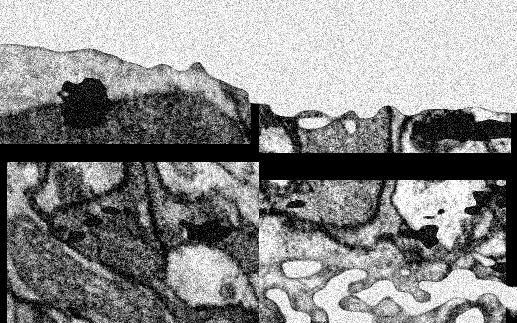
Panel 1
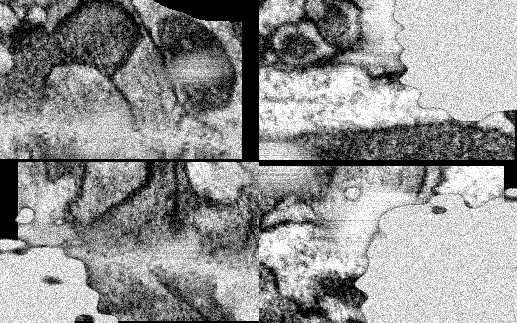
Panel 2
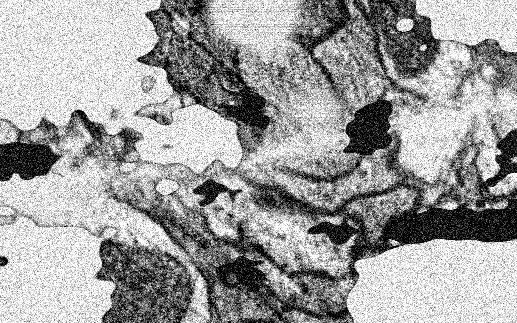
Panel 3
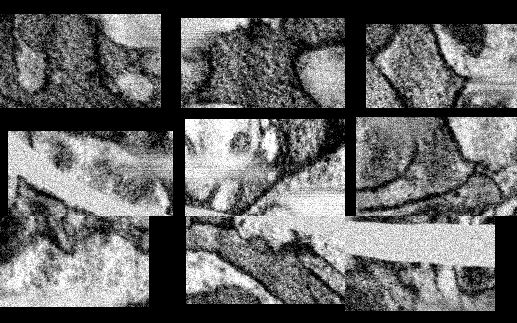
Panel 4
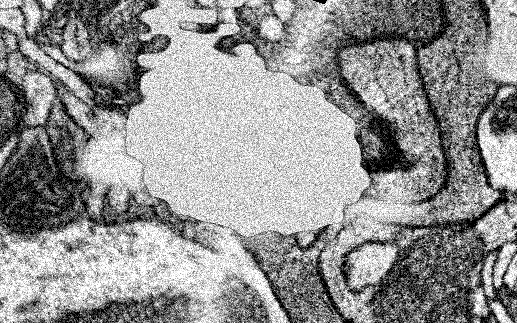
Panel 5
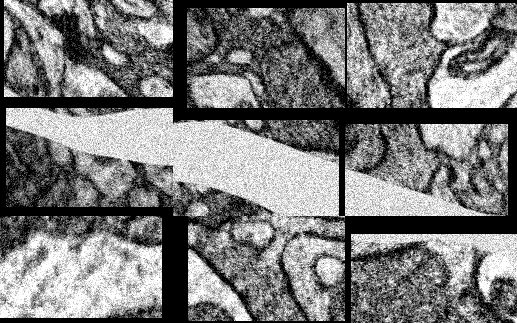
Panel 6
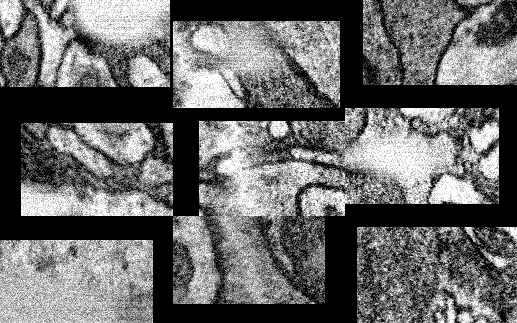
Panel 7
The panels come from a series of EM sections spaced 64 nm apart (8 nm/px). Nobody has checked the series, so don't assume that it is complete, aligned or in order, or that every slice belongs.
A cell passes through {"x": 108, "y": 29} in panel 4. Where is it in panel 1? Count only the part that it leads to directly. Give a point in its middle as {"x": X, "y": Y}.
{"x": 184, "y": 169}

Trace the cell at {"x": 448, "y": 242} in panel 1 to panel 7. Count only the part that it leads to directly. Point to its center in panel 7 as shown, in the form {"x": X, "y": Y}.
{"x": 492, "y": 50}

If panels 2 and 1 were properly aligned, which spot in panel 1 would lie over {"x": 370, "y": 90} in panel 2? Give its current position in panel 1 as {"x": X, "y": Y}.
{"x": 90, "y": 56}

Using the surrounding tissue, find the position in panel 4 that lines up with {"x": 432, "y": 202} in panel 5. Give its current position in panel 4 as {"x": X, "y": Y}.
{"x": 401, "y": 178}

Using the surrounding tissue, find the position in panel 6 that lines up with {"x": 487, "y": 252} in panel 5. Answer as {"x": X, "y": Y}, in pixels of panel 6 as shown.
{"x": 447, "y": 278}

